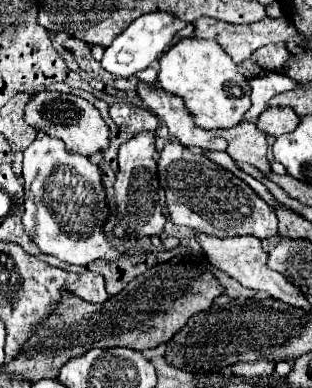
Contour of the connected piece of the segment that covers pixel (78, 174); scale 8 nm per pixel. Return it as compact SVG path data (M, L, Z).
M39 133L37 139L23 151L23 189L25 215L23 225L27 235L47 255L73 265L89 265L93 261L117 261L121 255L137 255L145 249L113 247L103 227L109 217L109 203L101 181L101 167L89 157L67 151L65 143Z

